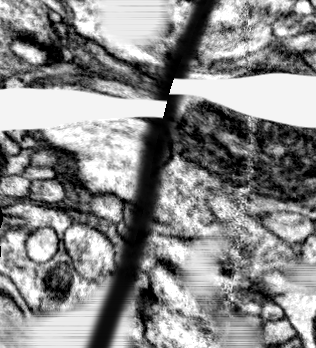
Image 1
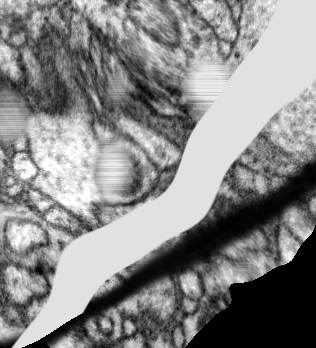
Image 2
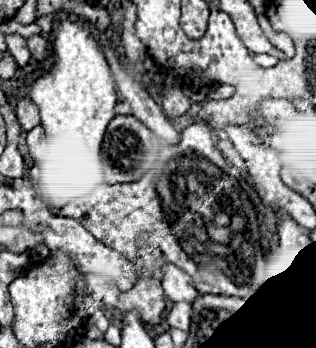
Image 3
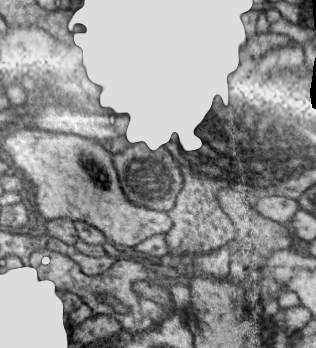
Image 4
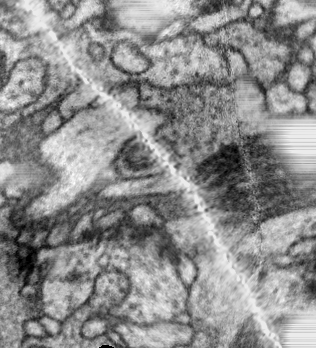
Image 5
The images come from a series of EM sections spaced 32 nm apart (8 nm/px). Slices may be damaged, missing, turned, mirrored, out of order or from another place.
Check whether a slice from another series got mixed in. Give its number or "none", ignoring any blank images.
none

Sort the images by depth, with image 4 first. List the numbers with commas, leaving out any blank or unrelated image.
4, 1, 3, 5, 2

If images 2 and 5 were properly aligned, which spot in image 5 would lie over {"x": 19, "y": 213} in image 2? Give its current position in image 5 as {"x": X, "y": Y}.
{"x": 114, "y": 72}

